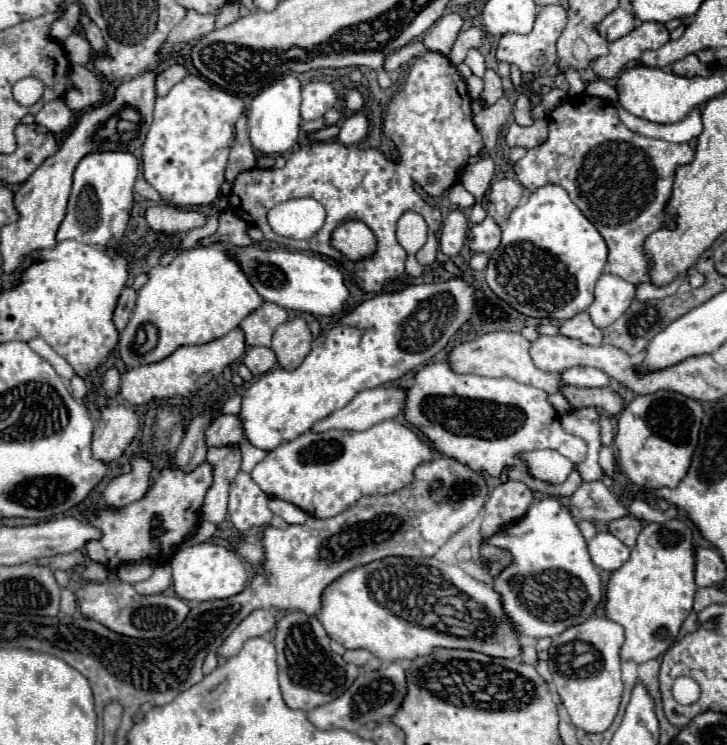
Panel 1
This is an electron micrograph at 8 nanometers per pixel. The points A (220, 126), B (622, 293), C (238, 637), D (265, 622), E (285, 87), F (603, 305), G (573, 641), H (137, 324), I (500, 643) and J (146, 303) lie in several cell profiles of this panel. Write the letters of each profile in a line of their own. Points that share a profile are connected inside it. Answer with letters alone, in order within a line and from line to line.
A
B F
C D
E
G
H J
I

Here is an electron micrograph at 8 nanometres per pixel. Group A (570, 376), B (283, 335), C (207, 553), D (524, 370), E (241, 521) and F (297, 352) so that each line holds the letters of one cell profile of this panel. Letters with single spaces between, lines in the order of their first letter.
A
B F
C
D
E

